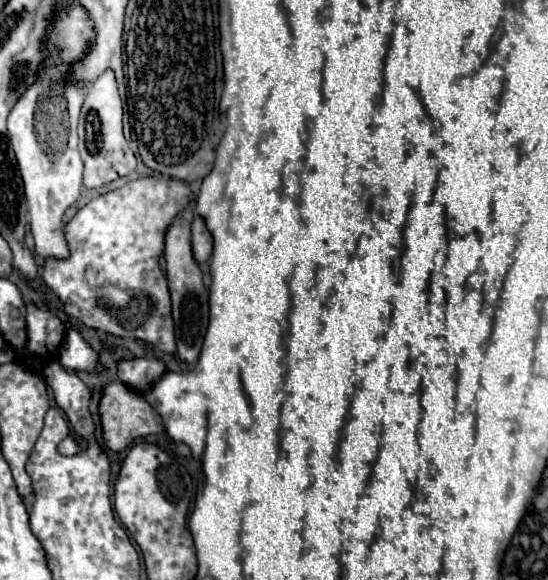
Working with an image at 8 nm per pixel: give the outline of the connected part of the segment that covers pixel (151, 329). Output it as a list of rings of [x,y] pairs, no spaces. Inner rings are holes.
[[[140,177],[112,193],[96,197],[86,207],[82,207],[72,217],[72,221],[64,225],[64,237],[68,241],[70,255],[66,259],[48,257],[42,267],[42,279],[62,301],[64,313],[68,317],[78,319],[90,329],[104,331],[114,337],[142,339],[146,343],[152,343],[164,353],[174,353],[176,349],[174,349],[174,323],[170,315],[170,293],[166,277],[158,267],[158,257],[164,251],[164,233],[168,225],[188,205],[190,197],[192,191],[184,181]],[[100,301],[104,301],[106,307],[102,307]]]

